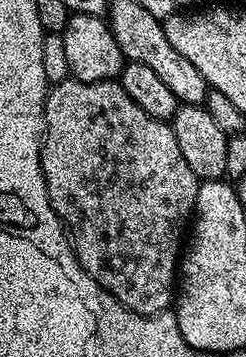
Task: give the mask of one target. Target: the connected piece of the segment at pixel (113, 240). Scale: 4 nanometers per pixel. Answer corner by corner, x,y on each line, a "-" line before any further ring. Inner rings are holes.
70,76
63,82
52,83
45,95
45,136
41,139
41,167
47,184
49,203
64,221
73,244
73,252
81,267
102,288
111,292
111,296
115,296
115,300
119,300
124,306
134,310
136,314
156,316
168,311
175,302
175,283
179,278
179,255
183,250
181,233
184,230
186,233
199,185
199,179
195,176
195,172
191,172
191,168
187,168
187,160
183,160
183,152
179,152
179,144
175,140
172,125
169,122
160,122
147,116
147,112
143,112
143,108
139,108
139,104
135,104
135,100
131,100
131,96
127,96
127,92
123,92
120,81
80,82
77,78

